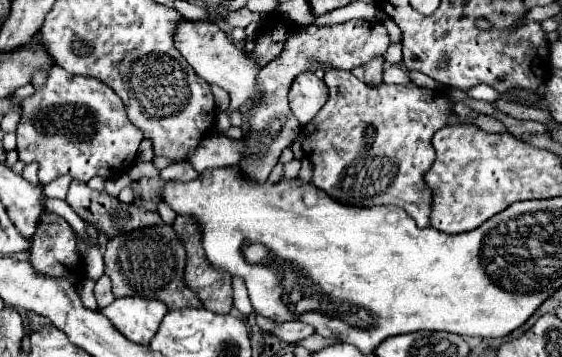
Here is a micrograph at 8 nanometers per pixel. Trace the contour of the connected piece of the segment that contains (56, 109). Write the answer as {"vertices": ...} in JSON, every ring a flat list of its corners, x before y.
{"vertices":[[54,65,42,89,22,101,22,117,18,123,18,155,22,163,38,163,40,185,54,181,60,175,70,175,76,181,88,183,92,177,120,177,136,161,138,147,144,139,142,131,134,127,126,117,122,99,102,81,86,75,72,75,66,69]]}

